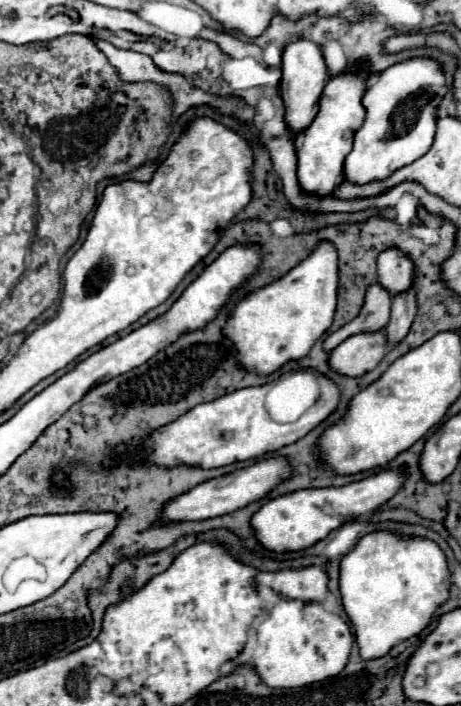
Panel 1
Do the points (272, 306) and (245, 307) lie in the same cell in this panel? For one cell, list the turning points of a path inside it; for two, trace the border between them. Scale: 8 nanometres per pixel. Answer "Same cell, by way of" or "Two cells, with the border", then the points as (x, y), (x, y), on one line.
Same cell, by way of (258, 308)

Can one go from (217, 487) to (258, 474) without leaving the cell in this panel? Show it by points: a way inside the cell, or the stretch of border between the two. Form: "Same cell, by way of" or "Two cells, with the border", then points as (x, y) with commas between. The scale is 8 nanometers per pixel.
Same cell, by way of (237, 480)

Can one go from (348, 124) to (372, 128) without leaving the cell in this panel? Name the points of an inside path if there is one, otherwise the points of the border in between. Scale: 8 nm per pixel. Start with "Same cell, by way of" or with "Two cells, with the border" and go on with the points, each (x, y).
Two cells, with the border (342, 179), (346, 156), (353, 148), (354, 132), (360, 128), (365, 118), (365, 110), (361, 103), (365, 90)

